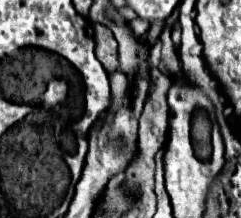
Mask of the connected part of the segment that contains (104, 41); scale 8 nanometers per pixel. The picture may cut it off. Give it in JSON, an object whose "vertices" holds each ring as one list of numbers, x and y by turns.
{"vertices":[[94,24,94,40,96,40,96,56,102,62,104,70,112,74,118,68,118,44,112,36,112,32,102,26]]}

